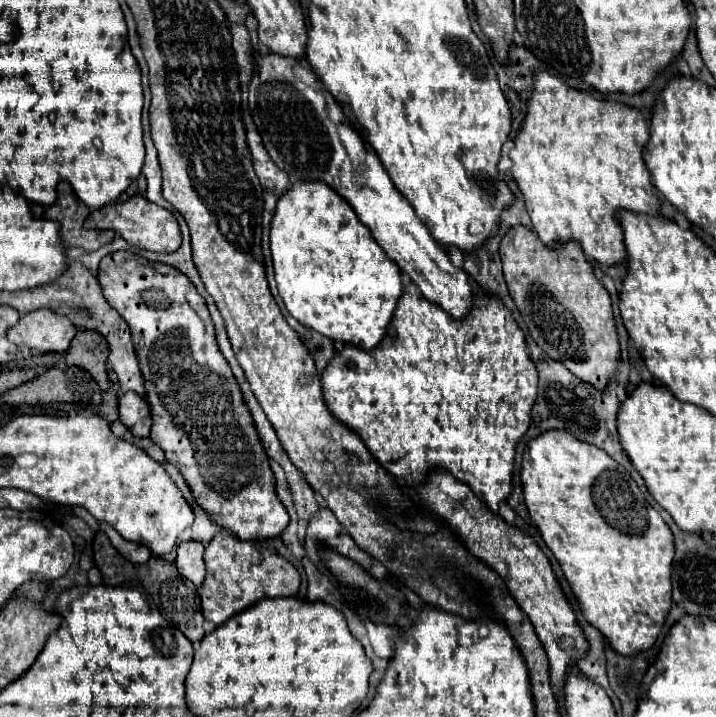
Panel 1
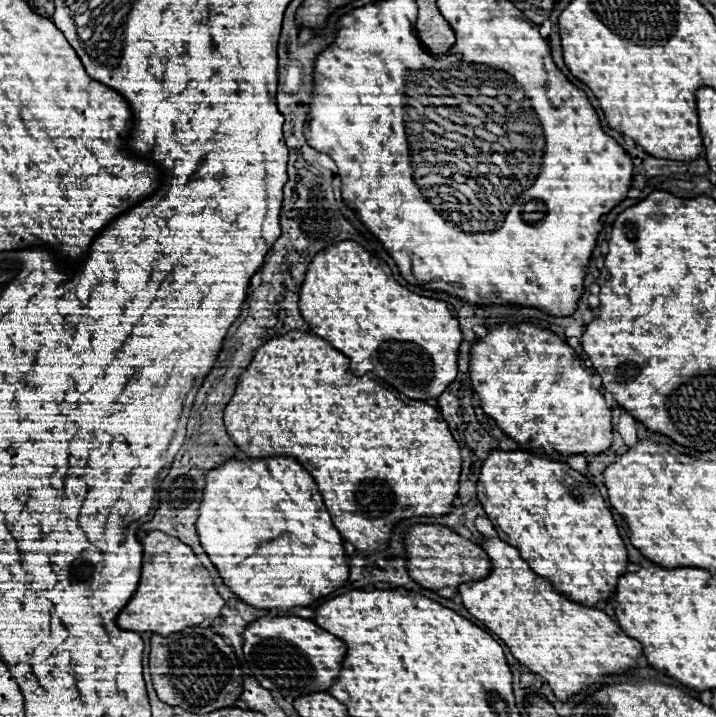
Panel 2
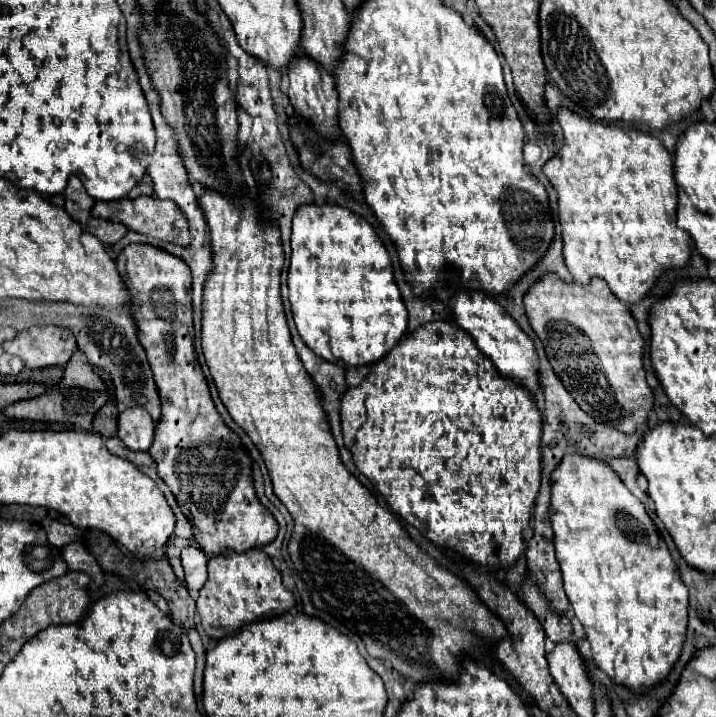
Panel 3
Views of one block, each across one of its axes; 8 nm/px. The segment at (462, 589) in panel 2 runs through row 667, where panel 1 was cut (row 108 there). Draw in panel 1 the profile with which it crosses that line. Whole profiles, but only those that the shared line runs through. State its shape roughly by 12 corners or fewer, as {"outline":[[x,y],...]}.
{"outline":[[536,72],[510,174],[546,244],[658,214],[640,110]]}

